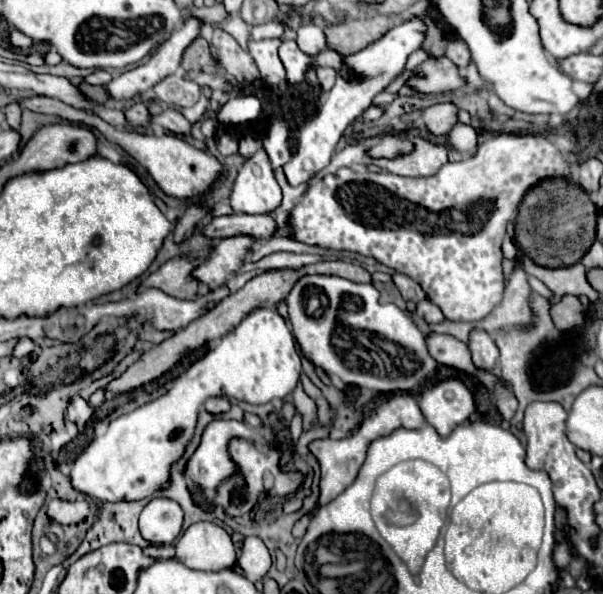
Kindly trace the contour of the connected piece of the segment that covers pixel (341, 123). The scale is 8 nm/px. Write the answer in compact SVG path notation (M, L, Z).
M413 18L405 24L391 28L383 38L369 44L365 50L359 50L357 54L343 58L345 68L349 70L349 74L353 74L353 78L337 78L335 86L327 94L317 116L313 116L309 122L305 122L301 126L297 152L283 166L285 178L291 186L299 186L299 184L309 182L319 170L323 170L329 164L331 154L333 154L339 138L347 130L347 126L353 124L355 118L359 118L361 112L373 102L373 98L399 76L399 72L407 64L409 54L421 48L423 38L425 38L425 24L419 18Z

